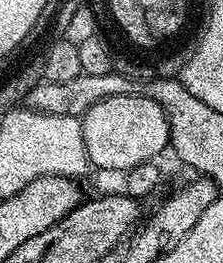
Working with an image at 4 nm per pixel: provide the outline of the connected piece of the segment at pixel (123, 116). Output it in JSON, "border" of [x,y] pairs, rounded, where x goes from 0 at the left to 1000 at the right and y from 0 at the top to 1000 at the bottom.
{"border":[[[655,361],[484,369],[363,441],[390,597],[457,650],[561,658],[610,627],[704,608],[726,570],[762,559],[753,445],[700,384]]]}

